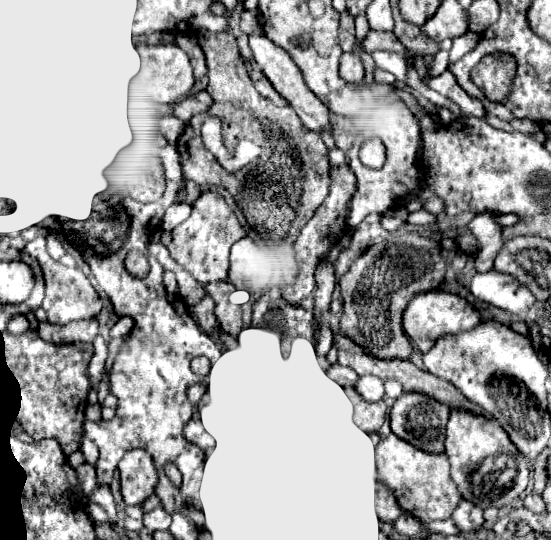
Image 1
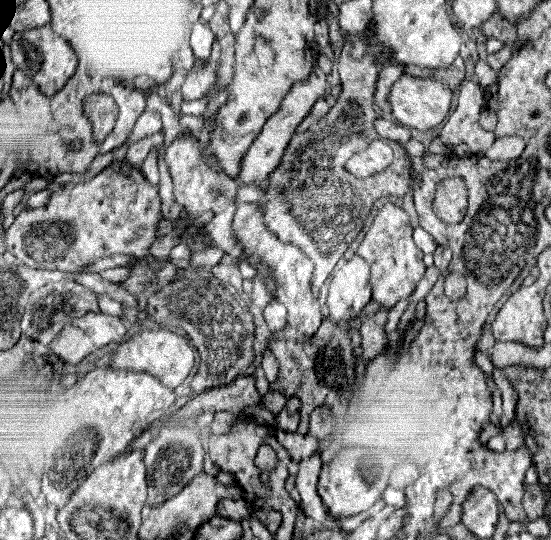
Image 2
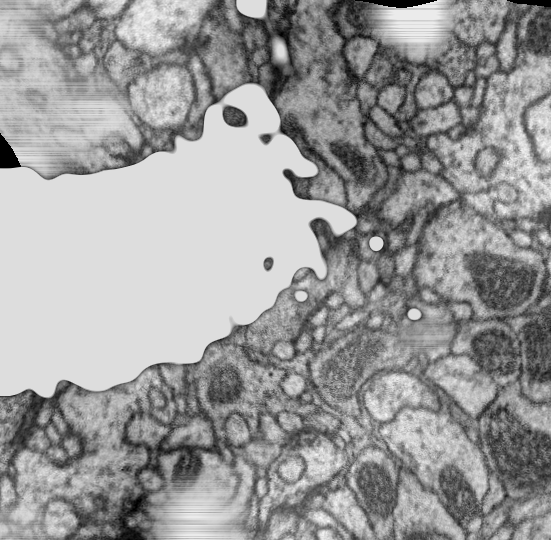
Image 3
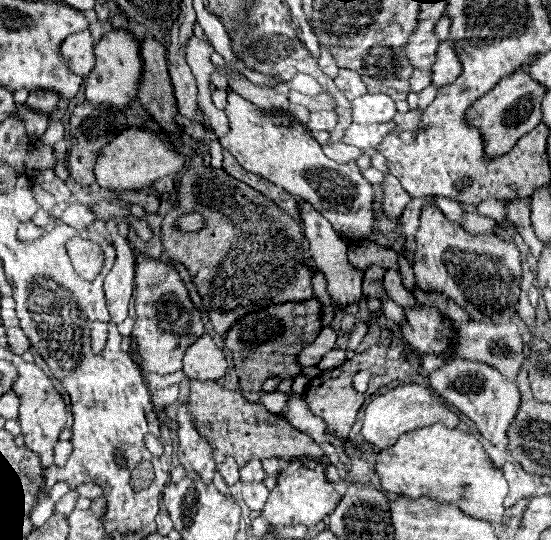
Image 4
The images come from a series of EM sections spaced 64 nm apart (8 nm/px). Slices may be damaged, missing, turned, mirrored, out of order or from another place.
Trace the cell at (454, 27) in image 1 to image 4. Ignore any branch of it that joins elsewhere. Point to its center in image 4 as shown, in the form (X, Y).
(363, 136)

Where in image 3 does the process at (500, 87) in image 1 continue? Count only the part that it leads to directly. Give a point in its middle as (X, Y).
(487, 161)

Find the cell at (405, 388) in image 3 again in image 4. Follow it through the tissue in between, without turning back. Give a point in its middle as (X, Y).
(405, 408)

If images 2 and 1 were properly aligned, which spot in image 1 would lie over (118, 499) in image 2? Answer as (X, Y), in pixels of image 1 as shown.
(474, 452)

